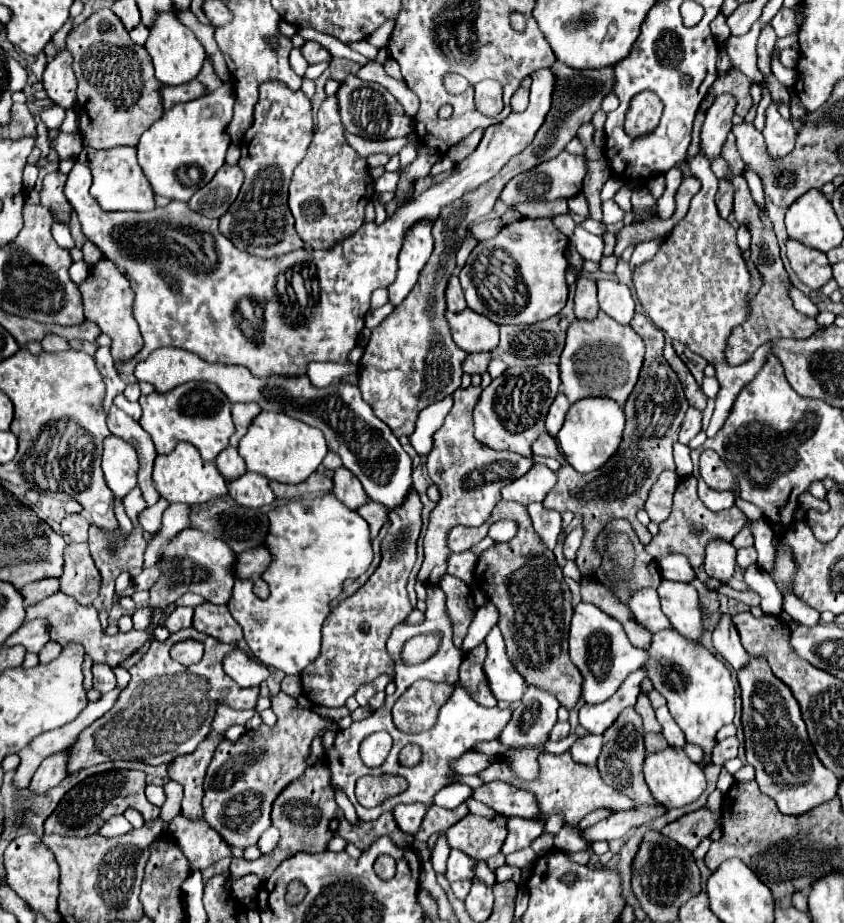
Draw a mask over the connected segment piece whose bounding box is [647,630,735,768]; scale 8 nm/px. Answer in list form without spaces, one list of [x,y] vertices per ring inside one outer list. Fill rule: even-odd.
[[[663,630],[653,634],[651,642],[651,660],[647,662],[649,678],[657,692],[667,700],[667,708],[673,716],[673,720],[679,724],[679,728],[685,734],[685,740],[689,744],[695,744],[703,750],[701,766],[711,764],[711,752],[717,744],[715,736],[721,726],[731,724],[735,716],[735,690],[729,668],[715,658],[705,646],[695,644],[693,640],[687,640],[675,630]]]

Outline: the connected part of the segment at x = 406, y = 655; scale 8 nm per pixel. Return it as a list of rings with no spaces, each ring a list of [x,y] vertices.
[[[429,634],[429,636],[415,636],[411,638],[405,648],[403,648],[403,660],[415,664],[415,662],[423,662],[427,660],[427,656],[431,656],[435,652],[435,648],[439,646],[439,636]]]

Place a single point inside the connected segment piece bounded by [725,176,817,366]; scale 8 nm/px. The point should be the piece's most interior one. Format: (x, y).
(771, 315)

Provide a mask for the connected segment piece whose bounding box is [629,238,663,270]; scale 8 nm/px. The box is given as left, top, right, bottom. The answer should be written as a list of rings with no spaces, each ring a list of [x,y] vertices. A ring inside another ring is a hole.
[[[655,238],[655,240],[649,240],[649,242],[641,242],[641,244],[637,244],[637,246],[635,246],[635,250],[633,250],[631,262],[629,262],[631,270],[639,268],[639,264],[643,266],[645,262],[649,262],[649,260],[651,260],[651,256],[655,256],[655,254],[659,252],[661,244],[663,244],[663,238]]]

